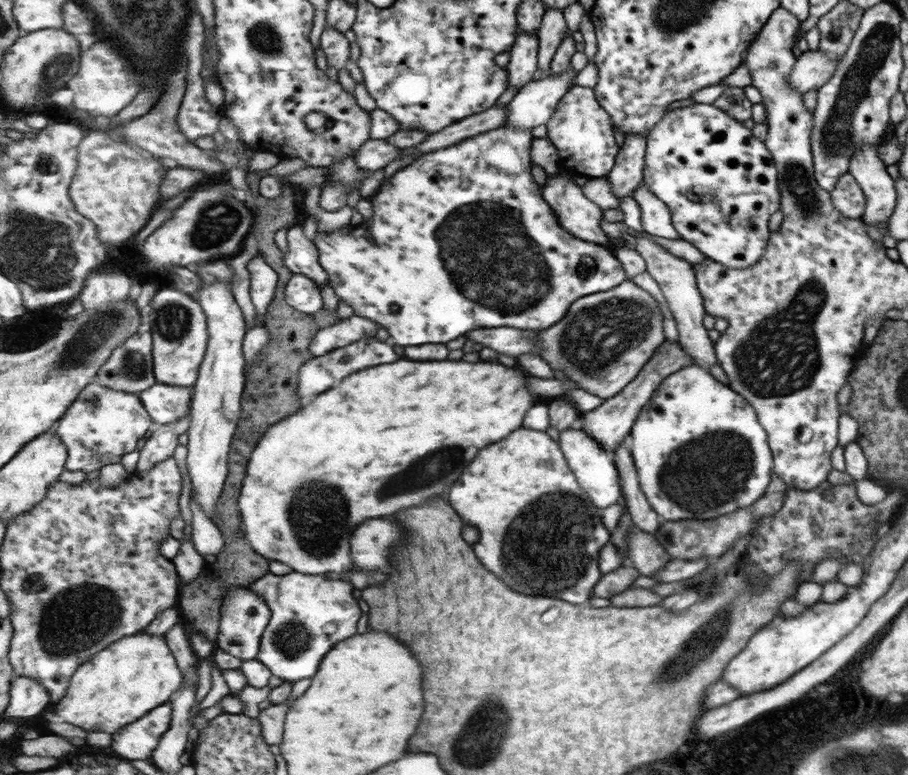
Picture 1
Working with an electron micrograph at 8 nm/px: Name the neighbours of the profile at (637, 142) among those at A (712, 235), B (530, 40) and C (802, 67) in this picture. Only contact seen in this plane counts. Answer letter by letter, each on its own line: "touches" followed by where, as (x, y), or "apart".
A: touches (643, 159)
B: apart
C: apart

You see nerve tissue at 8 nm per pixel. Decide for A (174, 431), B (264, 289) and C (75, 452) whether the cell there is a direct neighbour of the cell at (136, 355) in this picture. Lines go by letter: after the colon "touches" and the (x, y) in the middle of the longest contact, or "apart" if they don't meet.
A: apart
B: apart
C: touches (114, 389)

